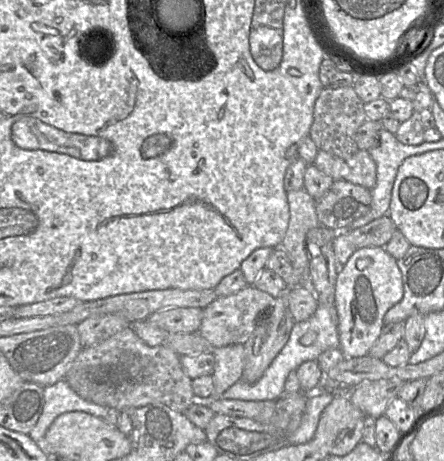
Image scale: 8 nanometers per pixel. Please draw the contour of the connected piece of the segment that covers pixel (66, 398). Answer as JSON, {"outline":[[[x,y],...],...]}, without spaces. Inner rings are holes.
{"outline":[[[59,380],[44,387],[42,413],[28,434],[33,441],[44,445],[44,437],[52,422],[61,414],[69,411],[83,411],[98,418],[104,418],[108,407],[95,404],[80,397],[66,382]]]}

